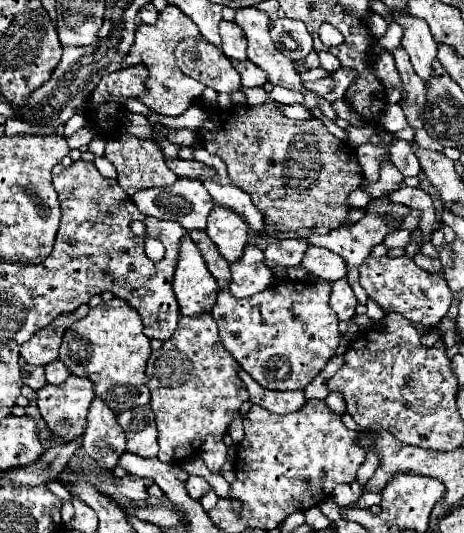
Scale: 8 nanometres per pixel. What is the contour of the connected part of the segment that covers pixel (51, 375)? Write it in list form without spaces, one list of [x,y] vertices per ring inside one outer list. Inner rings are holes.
[[[57,359],[51,365],[45,365],[45,379],[49,385],[59,385],[61,381],[65,381],[69,377],[67,367]]]

